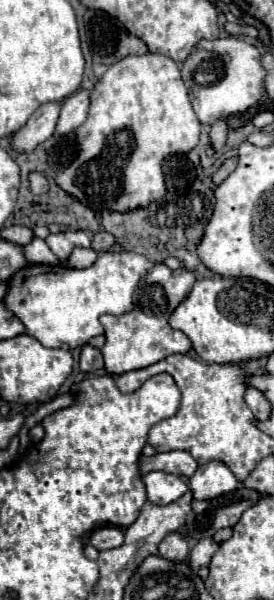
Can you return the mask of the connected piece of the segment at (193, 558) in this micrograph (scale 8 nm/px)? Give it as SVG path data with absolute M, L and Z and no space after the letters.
M202 538L190 552L190 566L194 570L198 570L200 566L208 566L210 564L210 558L214 556L214 552L218 550L220 546L214 542L214 538Z

